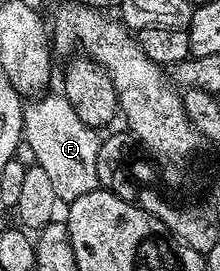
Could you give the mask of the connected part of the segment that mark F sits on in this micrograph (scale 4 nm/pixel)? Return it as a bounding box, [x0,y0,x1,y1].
[22,93,101,205]

